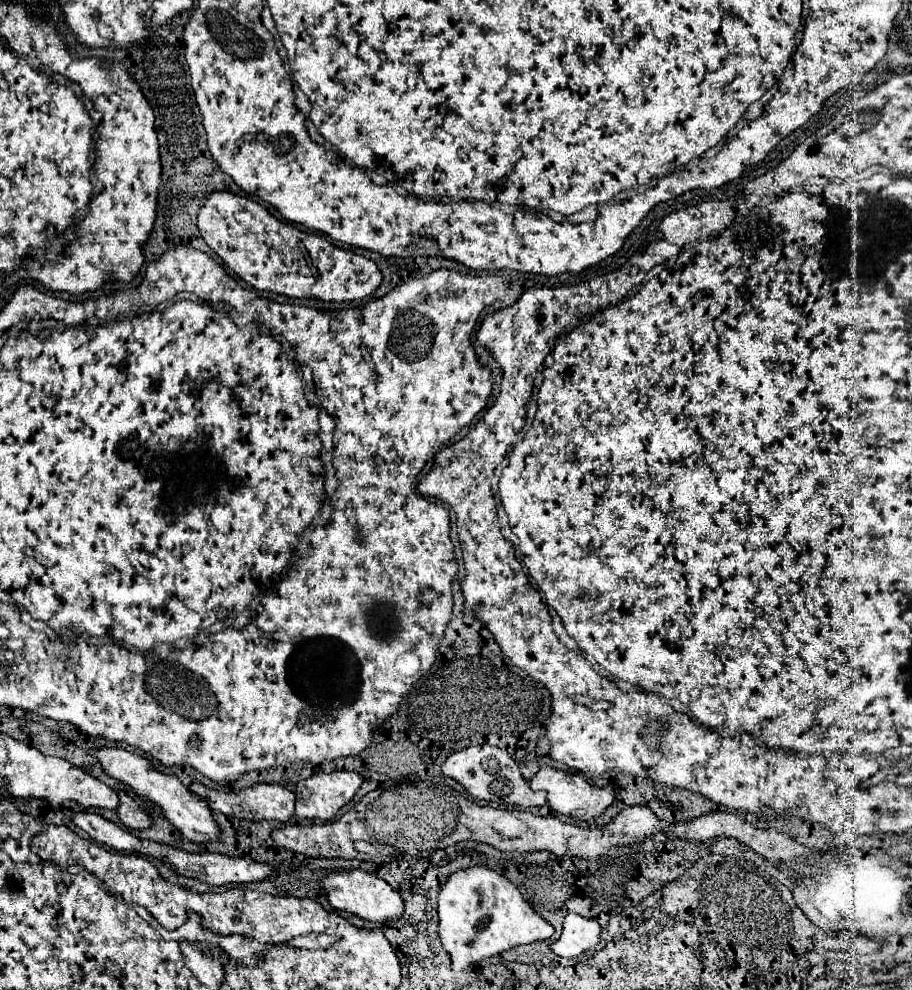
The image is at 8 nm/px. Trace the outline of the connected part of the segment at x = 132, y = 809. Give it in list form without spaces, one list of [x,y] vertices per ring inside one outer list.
[[[119,792],[119,808],[117,808],[117,818],[121,824],[133,830],[143,830],[151,826],[149,814],[141,808],[139,802],[135,802],[131,796],[125,792]]]

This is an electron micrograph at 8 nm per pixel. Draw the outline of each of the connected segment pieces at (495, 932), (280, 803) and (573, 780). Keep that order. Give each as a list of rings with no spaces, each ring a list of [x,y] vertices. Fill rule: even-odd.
[[[485,866],[453,872],[439,892],[437,910],[439,938],[451,956],[453,970],[465,970],[483,958],[501,954],[519,944],[547,940],[555,932],[553,926],[533,912],[533,908],[521,898],[515,884]]]
[[[193,782],[189,786],[189,790],[201,798],[207,798],[209,808],[223,812],[227,816],[235,816],[235,818],[247,818],[247,820],[277,820],[277,822],[287,822],[293,814],[295,814],[295,794],[277,786],[277,784],[255,784],[249,786],[241,792],[217,792],[211,788],[205,788],[199,782]]]
[[[541,768],[533,780],[529,782],[529,786],[533,790],[545,790],[547,792],[547,802],[549,802],[549,808],[557,814],[563,814],[563,816],[571,816],[571,818],[577,818],[577,820],[585,820],[585,822],[593,822],[595,818],[599,818],[607,806],[611,806],[613,802],[613,788],[607,786],[607,788],[599,788],[595,784],[589,784],[581,774],[577,772],[565,772],[565,770],[555,770],[555,768]]]

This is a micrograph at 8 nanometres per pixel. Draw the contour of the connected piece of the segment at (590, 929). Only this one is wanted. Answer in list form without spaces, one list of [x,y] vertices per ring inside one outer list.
[[[567,914],[563,932],[551,950],[563,958],[577,958],[579,954],[595,948],[599,944],[601,926],[595,920],[587,920],[579,914]]]

